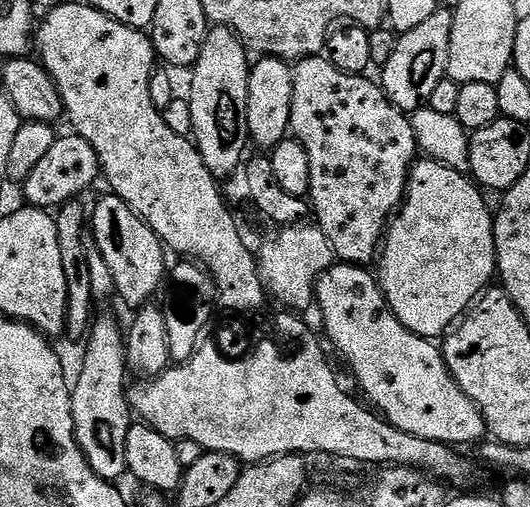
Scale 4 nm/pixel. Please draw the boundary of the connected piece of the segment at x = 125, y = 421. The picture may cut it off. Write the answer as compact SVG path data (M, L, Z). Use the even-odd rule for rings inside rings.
M101 319L91 326L85 344L86 356L82 359L78 380L72 383L72 421L76 441L88 465L92 465L100 478L118 481L121 475L127 474L124 445L128 445L128 429L132 422L132 408L126 387L126 344L123 328L118 328L117 321Z

